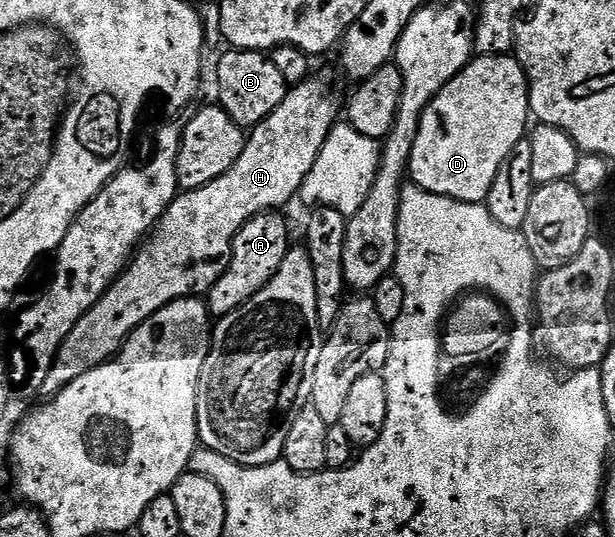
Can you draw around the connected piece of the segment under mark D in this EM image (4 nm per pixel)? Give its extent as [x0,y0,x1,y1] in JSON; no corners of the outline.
[409,55,531,205]

